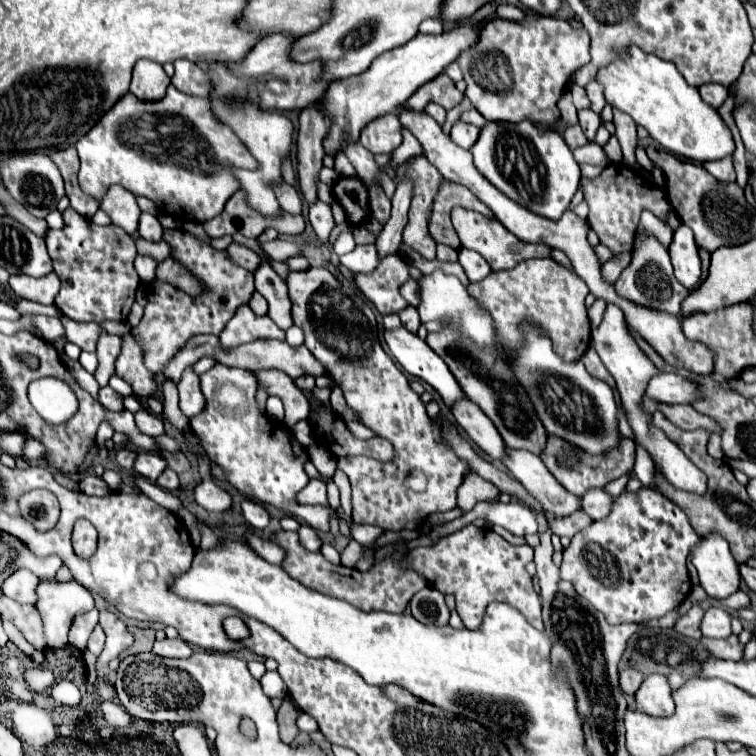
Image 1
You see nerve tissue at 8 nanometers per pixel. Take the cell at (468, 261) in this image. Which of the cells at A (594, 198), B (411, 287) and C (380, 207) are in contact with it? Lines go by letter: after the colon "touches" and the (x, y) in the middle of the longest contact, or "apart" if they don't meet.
A: apart
B: apart
C: apart

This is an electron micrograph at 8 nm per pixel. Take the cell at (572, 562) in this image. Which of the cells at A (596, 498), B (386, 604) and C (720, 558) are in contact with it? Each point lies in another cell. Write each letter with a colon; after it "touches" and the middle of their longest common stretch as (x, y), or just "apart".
A: touches (608, 513)
B: apart
C: touches (695, 546)

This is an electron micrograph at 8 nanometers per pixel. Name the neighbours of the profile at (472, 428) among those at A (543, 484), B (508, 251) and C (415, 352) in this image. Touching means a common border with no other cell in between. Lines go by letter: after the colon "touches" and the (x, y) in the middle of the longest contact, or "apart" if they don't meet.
A: touches (506, 456)
B: apart
C: touches (457, 402)

